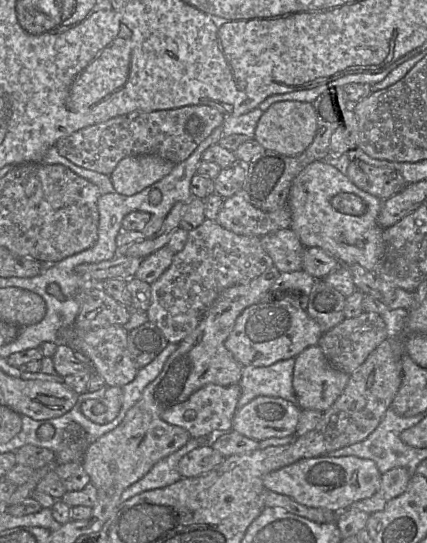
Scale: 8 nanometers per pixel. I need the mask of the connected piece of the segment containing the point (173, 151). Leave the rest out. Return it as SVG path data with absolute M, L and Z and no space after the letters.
M183 106L153 112L132 112L80 129L59 139L54 146L61 156L75 165L110 175L117 164L128 156L157 155L174 164L183 162L214 129L222 125L223 121L224 116L217 109L209 106Z

